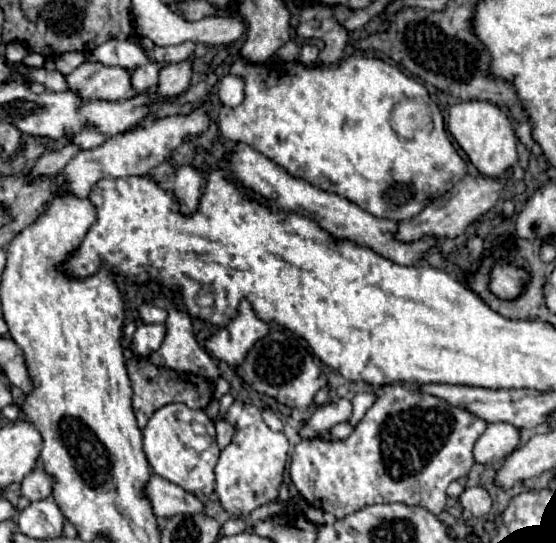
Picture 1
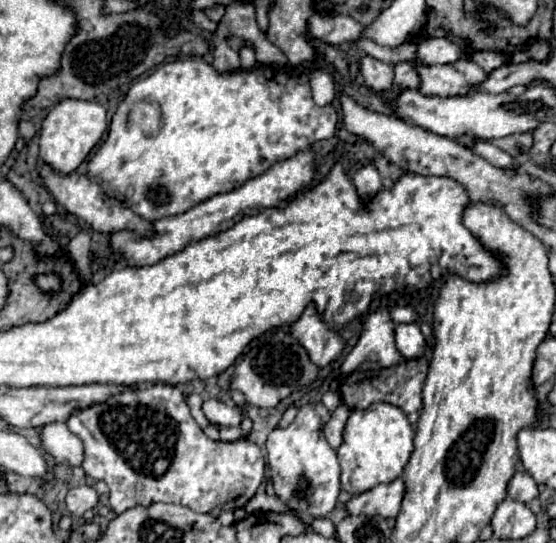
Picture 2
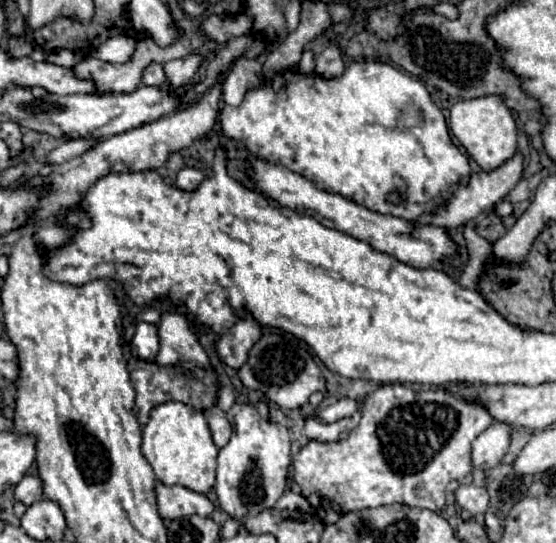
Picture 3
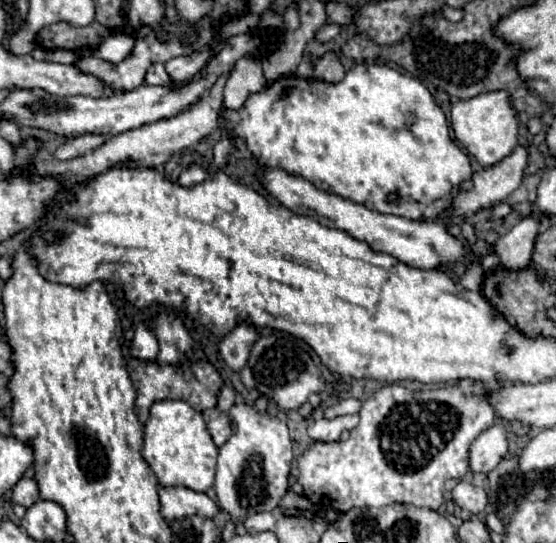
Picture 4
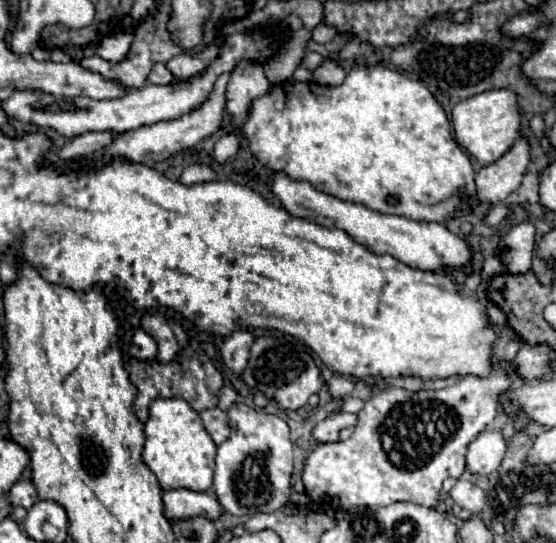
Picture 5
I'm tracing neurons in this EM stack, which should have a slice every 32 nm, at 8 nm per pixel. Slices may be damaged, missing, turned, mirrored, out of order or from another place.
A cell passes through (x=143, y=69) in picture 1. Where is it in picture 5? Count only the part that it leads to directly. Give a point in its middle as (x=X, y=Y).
(x=160, y=76)

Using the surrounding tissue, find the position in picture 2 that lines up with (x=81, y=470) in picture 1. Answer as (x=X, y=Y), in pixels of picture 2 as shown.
(x=474, y=470)

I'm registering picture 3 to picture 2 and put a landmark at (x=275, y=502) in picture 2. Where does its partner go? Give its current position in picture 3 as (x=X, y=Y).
(x=280, y=502)

